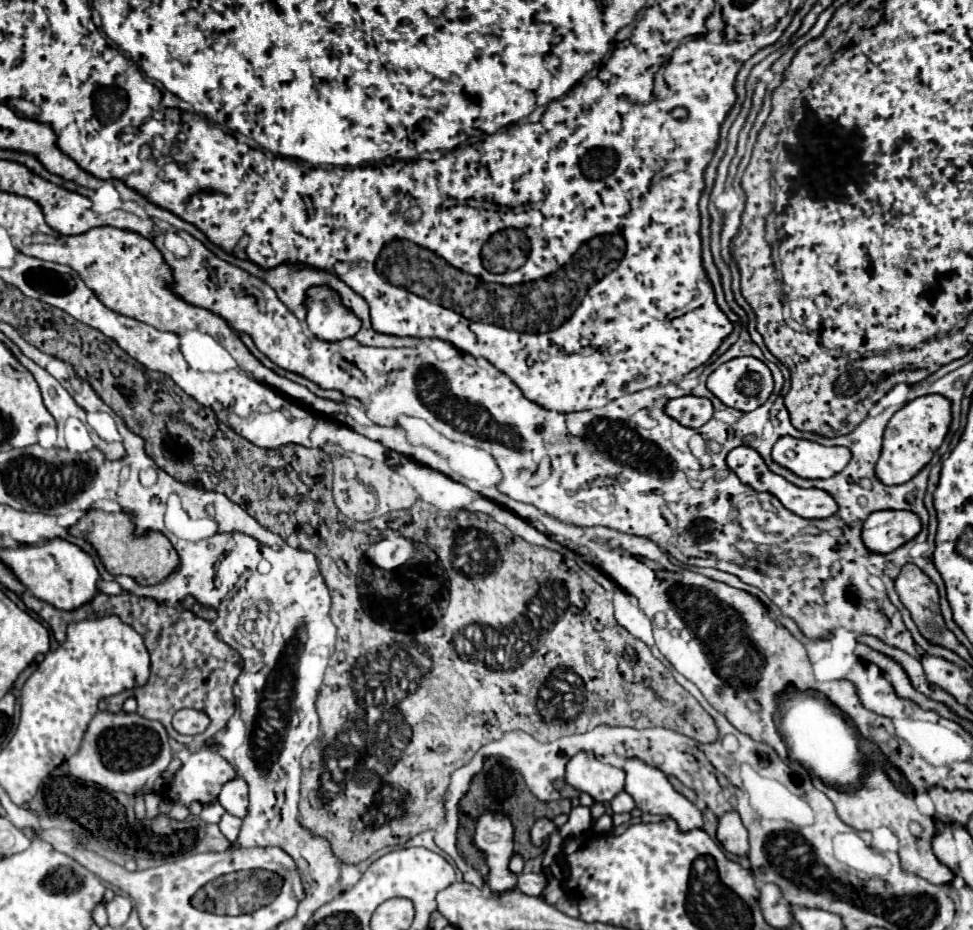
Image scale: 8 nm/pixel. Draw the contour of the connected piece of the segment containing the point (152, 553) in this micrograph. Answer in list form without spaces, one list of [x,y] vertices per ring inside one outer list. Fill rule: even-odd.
[[[88,511],[76,525],[68,529],[68,533],[86,539],[98,551],[98,557],[108,573],[128,575],[140,585],[156,585],[164,581],[180,563],[178,553],[162,533],[148,533],[148,537],[136,537],[132,533],[132,519],[124,511]]]

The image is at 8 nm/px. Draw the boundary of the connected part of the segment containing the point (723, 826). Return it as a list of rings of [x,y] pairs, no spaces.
[[[730,811],[720,817],[718,841],[732,855],[748,855],[748,831],[740,821],[740,815]]]

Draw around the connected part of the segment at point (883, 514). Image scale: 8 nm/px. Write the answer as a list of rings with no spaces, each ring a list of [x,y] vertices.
[[[876,511],[862,525],[862,541],[872,553],[892,553],[920,533],[920,519],[912,511]]]

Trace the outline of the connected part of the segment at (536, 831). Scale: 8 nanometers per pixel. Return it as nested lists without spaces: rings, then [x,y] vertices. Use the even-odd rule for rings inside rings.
[[[540,819],[536,821],[536,825],[532,827],[532,843],[540,845],[542,839],[546,839],[550,833],[554,833],[554,823],[548,819]]]

